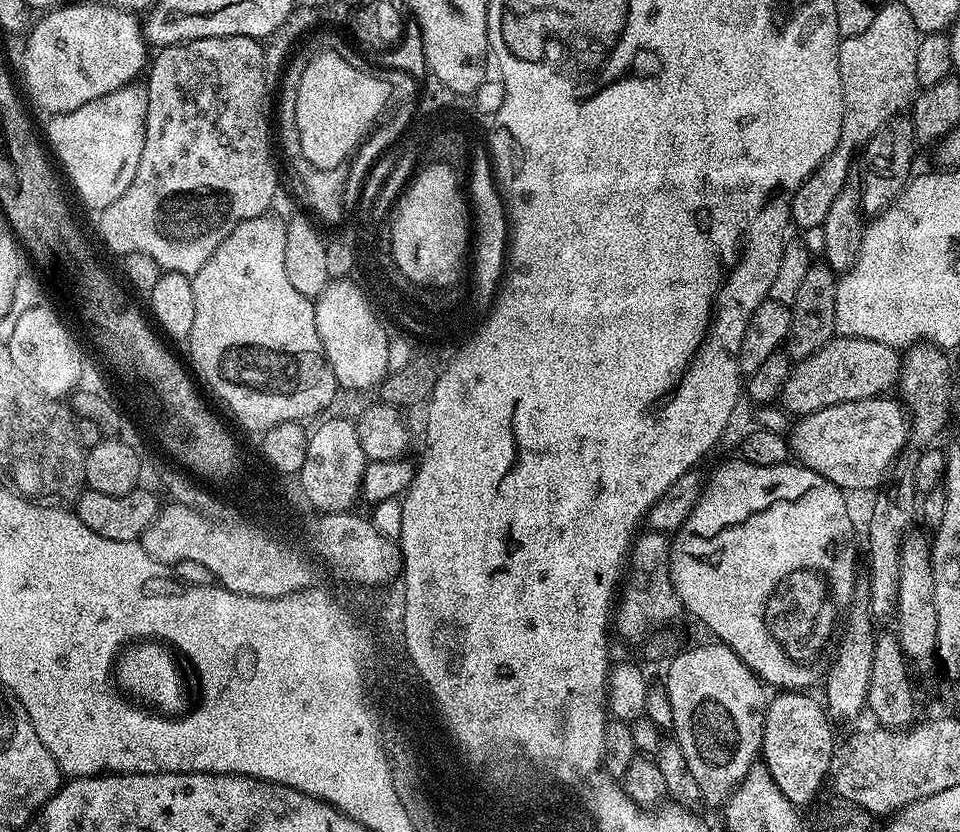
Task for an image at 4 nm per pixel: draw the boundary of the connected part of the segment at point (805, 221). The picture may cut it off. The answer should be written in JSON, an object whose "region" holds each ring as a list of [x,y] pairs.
{"region":[[[902,2],[876,8],[874,23],[862,34],[840,41],[838,66],[842,84],[842,134],[838,134],[838,146],[813,172],[804,179],[802,186],[792,199],[791,223],[800,230],[818,227],[826,222],[834,198],[850,182],[848,171],[852,168],[852,159],[857,159],[864,145],[886,126],[886,122],[899,117],[900,112],[911,105],[917,91],[916,67],[918,66],[918,46],[922,33],[914,26],[910,10]]]}

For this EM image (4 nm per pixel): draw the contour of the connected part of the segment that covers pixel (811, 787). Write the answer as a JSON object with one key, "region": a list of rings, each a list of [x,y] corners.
{"region":[[[780,690],[775,695],[769,699],[764,719],[764,741],[760,747],[762,763],[770,770],[770,778],[778,782],[782,794],[786,794],[792,804],[805,806],[829,779],[834,755],[833,725],[825,705],[807,691]]]}

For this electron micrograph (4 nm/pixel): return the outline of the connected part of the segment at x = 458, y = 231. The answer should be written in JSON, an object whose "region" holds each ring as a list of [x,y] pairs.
{"region":[[[432,162],[429,168],[422,168],[412,176],[407,185],[409,188],[398,196],[401,212],[396,225],[397,259],[404,271],[418,280],[449,281],[456,273],[460,249],[470,242],[470,212],[466,207],[466,198],[464,202],[464,196],[460,193],[460,184],[447,163]]]}

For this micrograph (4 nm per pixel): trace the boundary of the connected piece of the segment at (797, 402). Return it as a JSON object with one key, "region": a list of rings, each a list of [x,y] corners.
{"region":[[[835,335],[822,350],[810,354],[793,367],[792,373],[786,378],[784,389],[778,397],[779,403],[784,403],[788,412],[793,412],[793,417],[809,416],[826,406],[838,406],[842,402],[858,402],[859,400],[875,400],[893,391],[894,385],[900,378],[901,353],[897,349],[886,346],[882,342],[870,342],[866,338],[857,336]]]}

